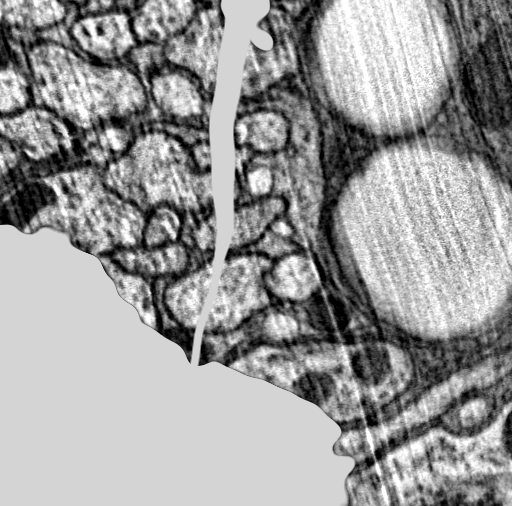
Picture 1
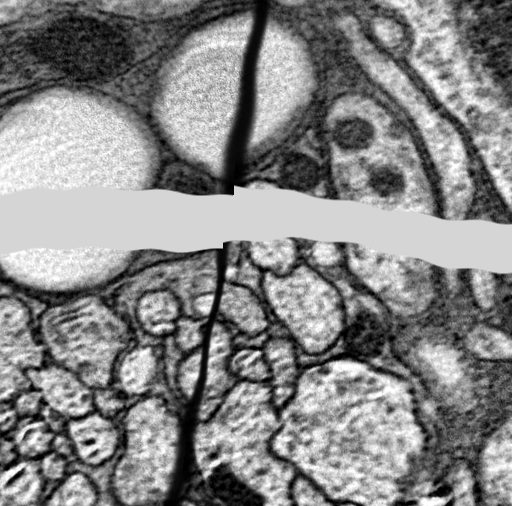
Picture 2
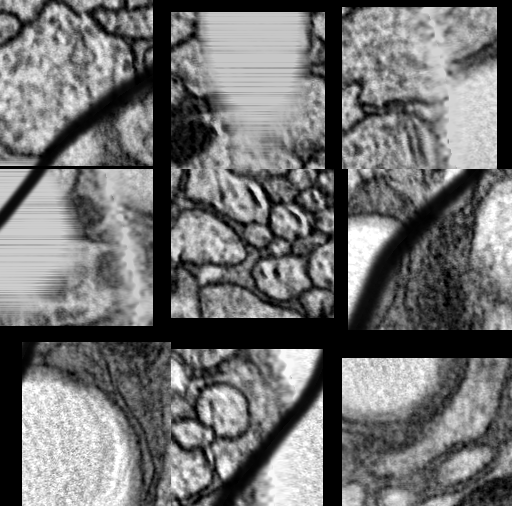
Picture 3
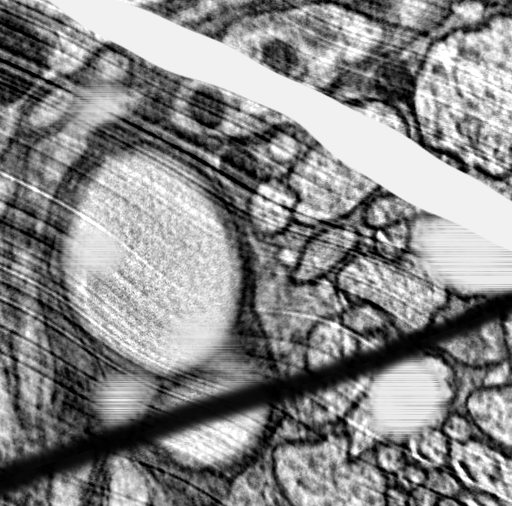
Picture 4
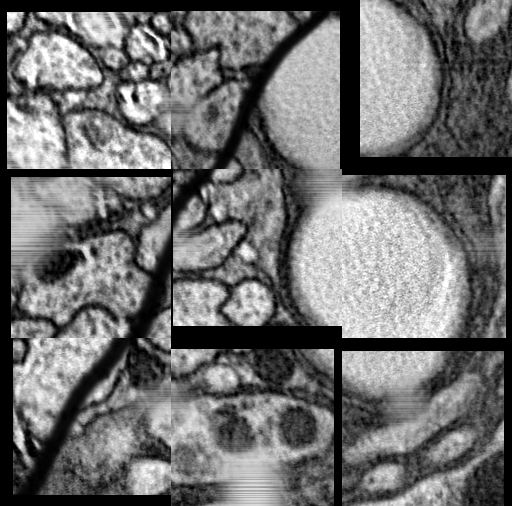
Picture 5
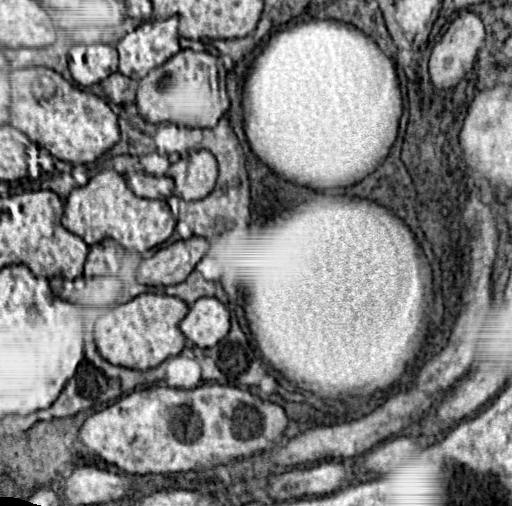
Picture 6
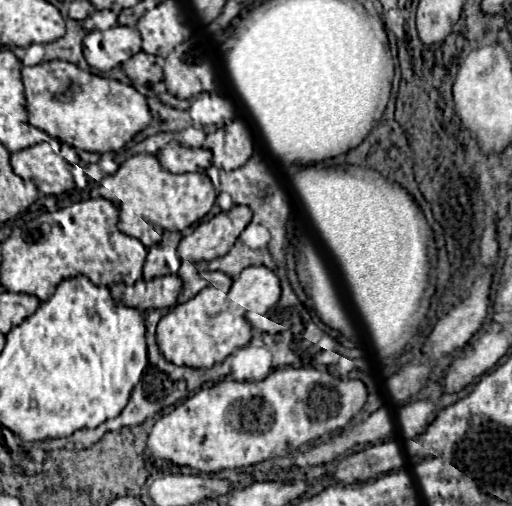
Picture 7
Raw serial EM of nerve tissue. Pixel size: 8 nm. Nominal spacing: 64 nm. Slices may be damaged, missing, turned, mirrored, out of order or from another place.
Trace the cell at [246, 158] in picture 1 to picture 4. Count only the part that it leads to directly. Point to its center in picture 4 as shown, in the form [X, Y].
[367, 316]

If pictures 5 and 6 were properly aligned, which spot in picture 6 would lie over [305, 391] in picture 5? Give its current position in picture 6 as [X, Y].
[260, 388]

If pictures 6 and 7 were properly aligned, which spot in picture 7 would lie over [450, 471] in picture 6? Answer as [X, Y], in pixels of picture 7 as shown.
[478, 426]

